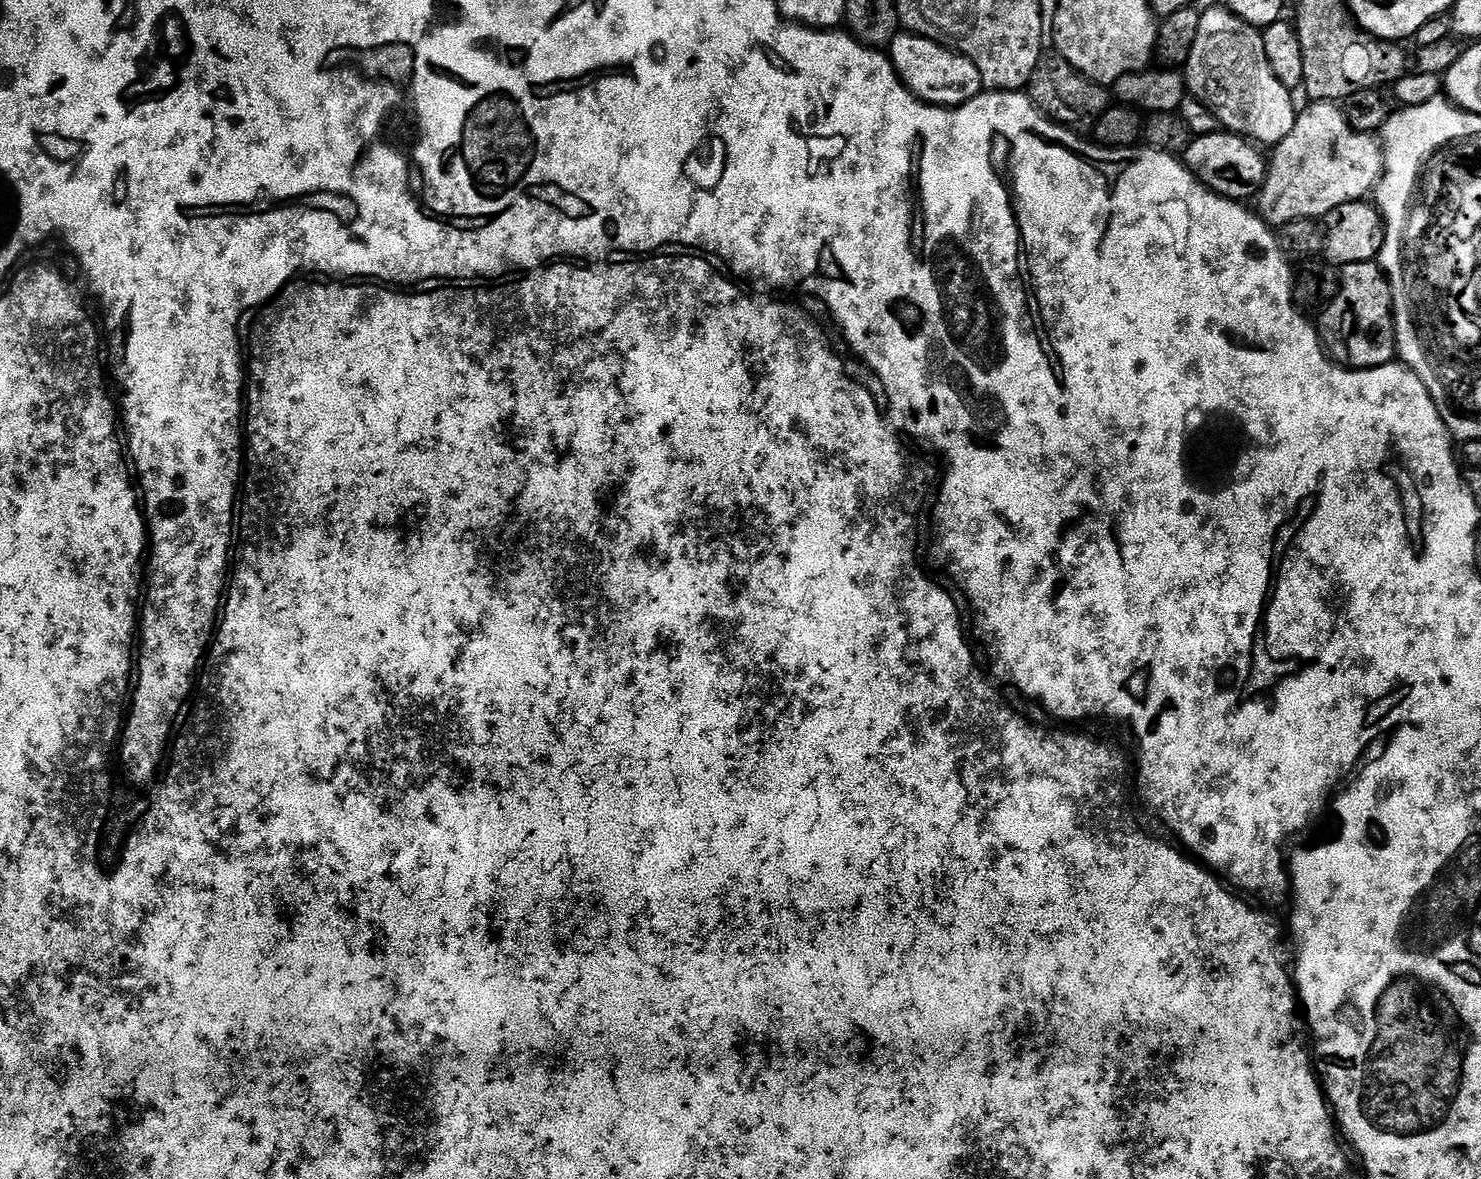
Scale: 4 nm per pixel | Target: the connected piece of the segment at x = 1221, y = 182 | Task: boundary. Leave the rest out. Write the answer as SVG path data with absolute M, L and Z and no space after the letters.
M1221 130L1193 138L1182 154L1182 163L1211 192L1227 200L1248 202L1251 196L1253 199L1259 193L1268 176L1268 160L1260 152L1263 151L1252 141L1237 136L1235 132Z

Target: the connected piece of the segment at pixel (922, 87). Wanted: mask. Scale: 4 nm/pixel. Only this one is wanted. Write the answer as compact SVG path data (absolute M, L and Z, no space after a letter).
M897 34L890 45L890 59L905 86L920 100L928 104L939 104L942 108L956 108L980 95L984 80L978 66L963 54L942 47L925 36Z

